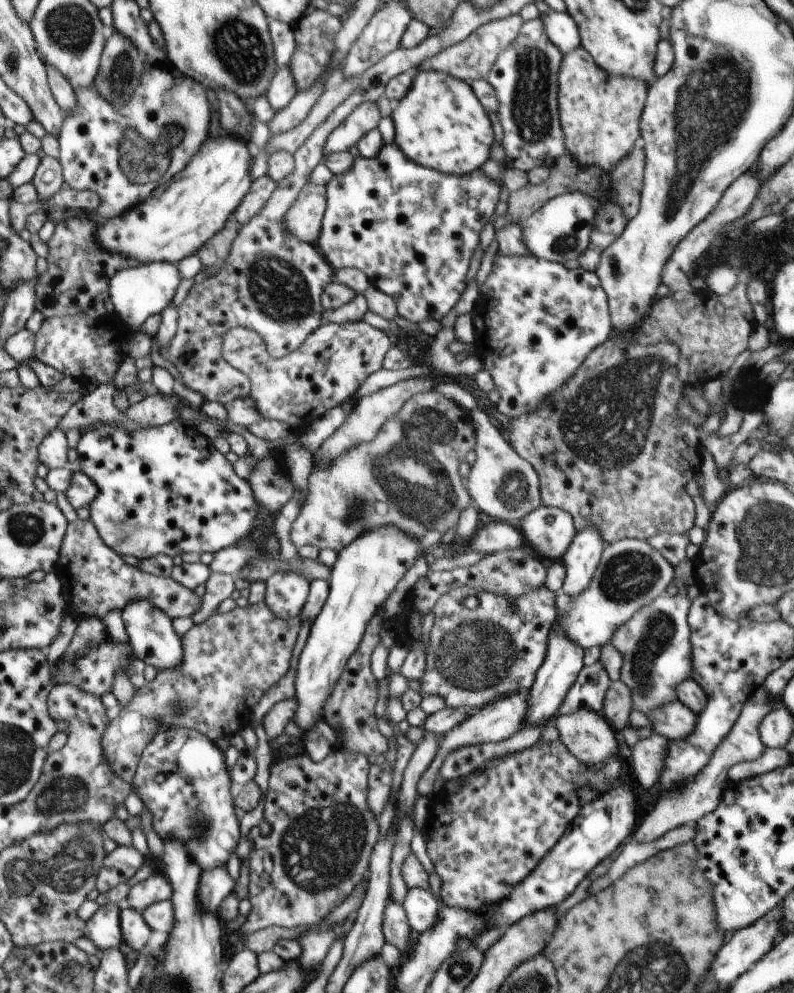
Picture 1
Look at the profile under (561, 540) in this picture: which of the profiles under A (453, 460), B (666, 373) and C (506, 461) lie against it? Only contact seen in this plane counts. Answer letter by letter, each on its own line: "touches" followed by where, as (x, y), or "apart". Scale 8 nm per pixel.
A: apart
B: touches (564, 511)
C: touches (532, 511)

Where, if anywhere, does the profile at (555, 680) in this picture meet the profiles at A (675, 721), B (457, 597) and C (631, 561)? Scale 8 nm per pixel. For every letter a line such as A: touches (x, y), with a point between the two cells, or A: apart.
A: apart
B: touches (543, 658)
C: touches (567, 637)

